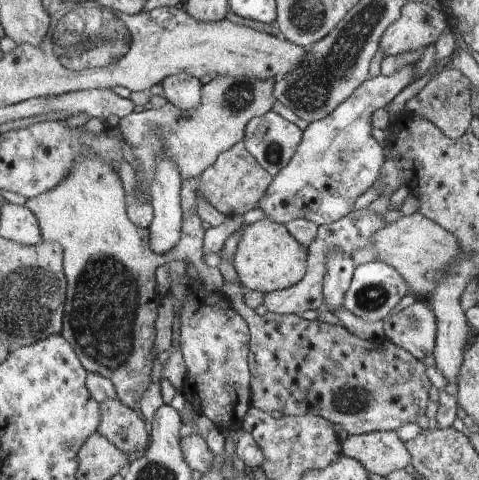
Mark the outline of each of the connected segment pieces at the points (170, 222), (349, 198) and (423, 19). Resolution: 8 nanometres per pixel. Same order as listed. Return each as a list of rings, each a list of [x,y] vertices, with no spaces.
[[[160,160],[150,184],[150,204],[153,219],[150,223],[150,246],[156,254],[165,255],[178,244],[182,226],[180,207],[180,172],[174,160]]]
[[[408,64],[392,76],[370,76],[328,116],[308,124],[289,165],[273,176],[268,193],[258,204],[266,218],[282,224],[292,219],[308,219],[319,226],[336,222],[354,211],[354,200],[376,182],[384,164],[382,148],[370,132],[373,114],[411,84],[414,74],[414,65]]]
[[[407,1],[398,20],[386,27],[380,50],[386,56],[414,52],[435,43],[448,26],[448,16],[423,2]]]

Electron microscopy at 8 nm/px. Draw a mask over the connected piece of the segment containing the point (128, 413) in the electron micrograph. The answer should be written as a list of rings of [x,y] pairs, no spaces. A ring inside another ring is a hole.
[[[106,398],[99,405],[101,422],[96,432],[110,439],[118,450],[127,455],[150,448],[152,440],[144,428],[144,418],[140,413],[126,406],[118,398]]]

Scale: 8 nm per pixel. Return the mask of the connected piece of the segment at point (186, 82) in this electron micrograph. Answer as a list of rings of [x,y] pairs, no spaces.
[[[180,72],[166,77],[162,84],[167,102],[172,102],[183,114],[200,106],[203,85],[196,76]]]

